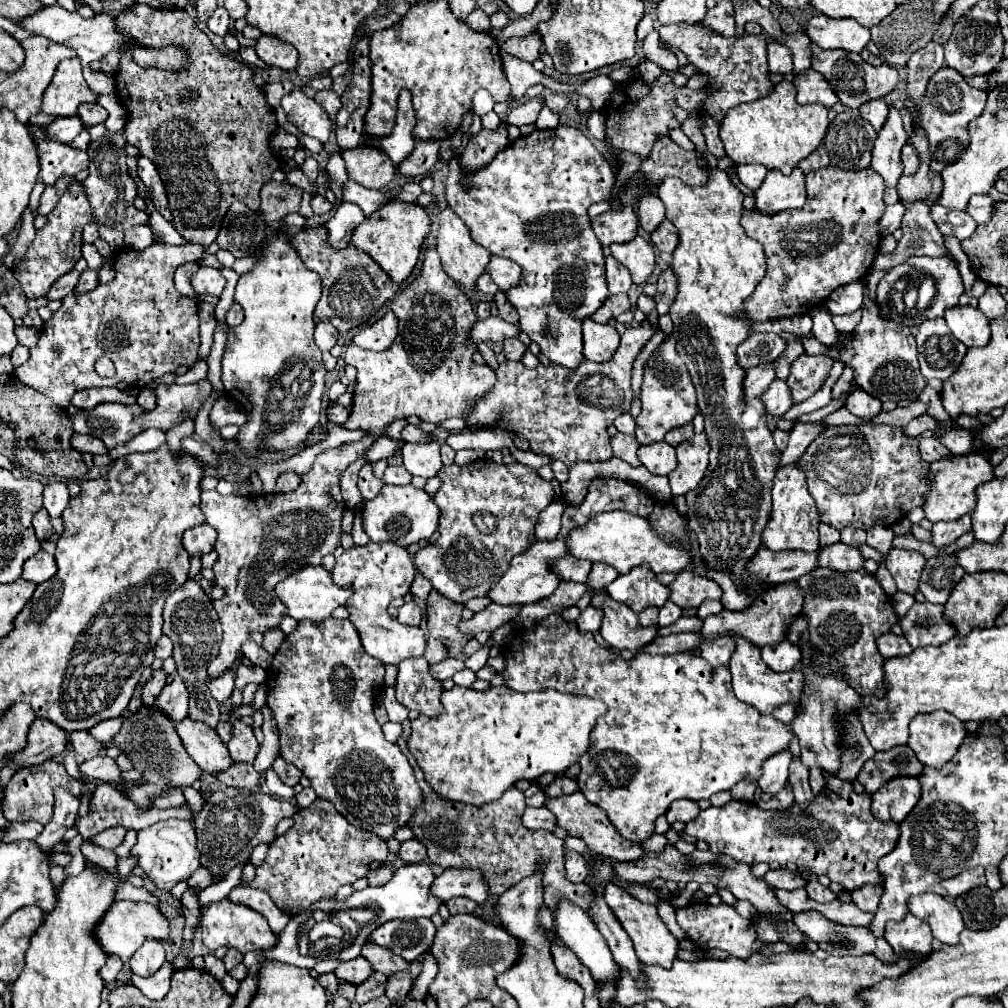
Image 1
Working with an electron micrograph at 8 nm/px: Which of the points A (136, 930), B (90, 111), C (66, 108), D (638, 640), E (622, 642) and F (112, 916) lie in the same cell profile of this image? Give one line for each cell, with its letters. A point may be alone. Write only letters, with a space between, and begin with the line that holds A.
A F
B
C
D E

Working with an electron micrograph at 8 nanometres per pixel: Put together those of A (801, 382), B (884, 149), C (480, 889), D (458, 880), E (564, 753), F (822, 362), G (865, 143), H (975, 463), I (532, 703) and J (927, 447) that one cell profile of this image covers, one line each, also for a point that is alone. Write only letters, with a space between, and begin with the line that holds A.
A F
B
C D
E I
G
H
J

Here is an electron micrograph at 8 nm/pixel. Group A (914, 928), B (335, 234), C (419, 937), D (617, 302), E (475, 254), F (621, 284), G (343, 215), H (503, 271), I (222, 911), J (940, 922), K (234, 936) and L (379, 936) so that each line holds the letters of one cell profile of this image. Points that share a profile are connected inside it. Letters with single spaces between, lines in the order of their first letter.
A
B G
C L
D
E
F
H
I K
J

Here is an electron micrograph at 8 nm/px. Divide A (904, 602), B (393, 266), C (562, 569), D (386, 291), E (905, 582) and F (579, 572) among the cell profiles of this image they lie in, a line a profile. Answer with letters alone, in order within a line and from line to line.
A
B
C F
D
E

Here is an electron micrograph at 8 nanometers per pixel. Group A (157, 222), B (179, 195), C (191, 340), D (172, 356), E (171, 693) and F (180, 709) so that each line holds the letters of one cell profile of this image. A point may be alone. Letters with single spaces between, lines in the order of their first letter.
A
B
C D
E F

